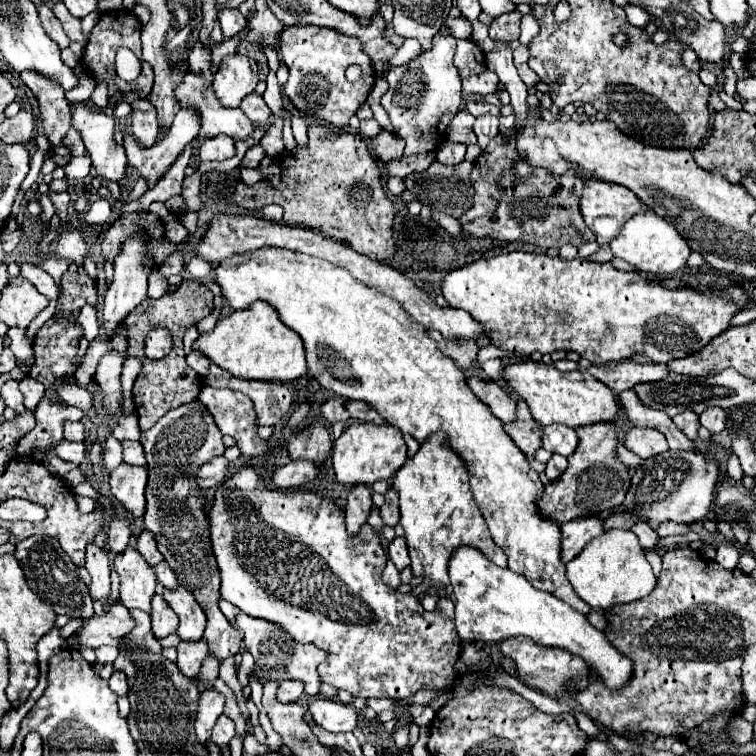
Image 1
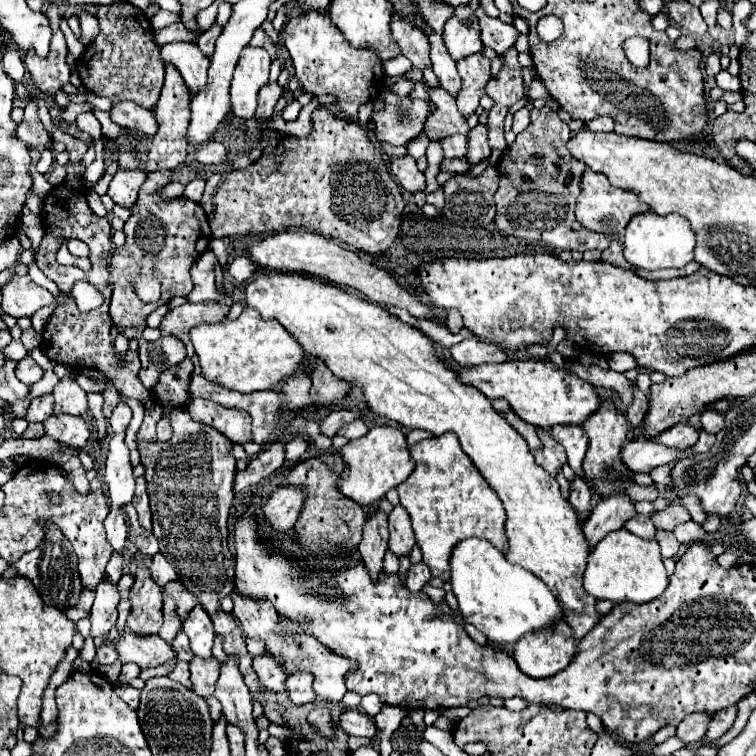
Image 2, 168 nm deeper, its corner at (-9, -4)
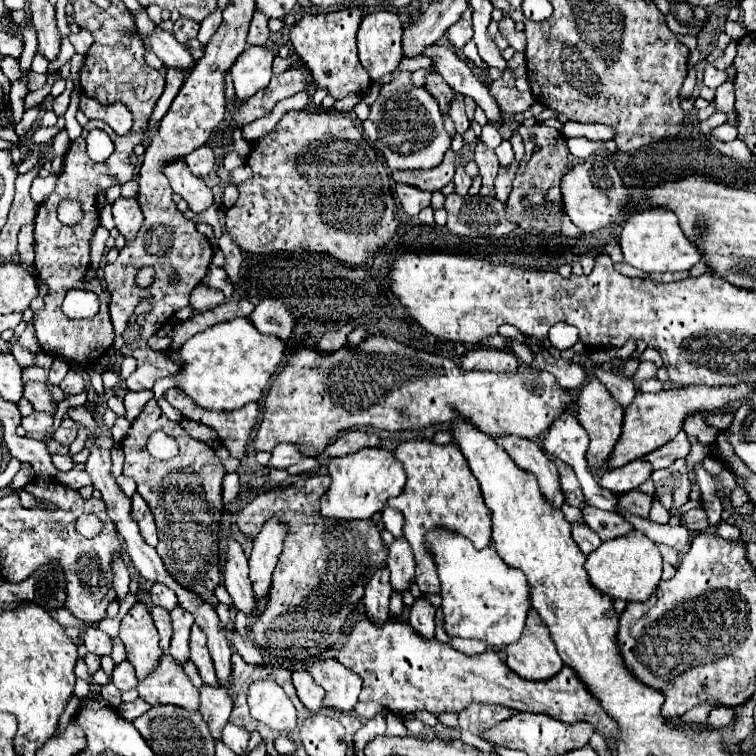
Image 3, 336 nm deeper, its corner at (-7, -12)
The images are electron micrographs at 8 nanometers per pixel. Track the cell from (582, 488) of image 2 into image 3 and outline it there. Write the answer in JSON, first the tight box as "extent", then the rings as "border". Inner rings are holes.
{"extent":[572,524,602,556],"border":[[[574,524],[572,526],[572,538],[574,542],[578,544],[578,548],[582,548],[582,552],[588,556],[590,552],[594,552],[602,540],[588,528],[588,526],[582,526],[582,524]]]}

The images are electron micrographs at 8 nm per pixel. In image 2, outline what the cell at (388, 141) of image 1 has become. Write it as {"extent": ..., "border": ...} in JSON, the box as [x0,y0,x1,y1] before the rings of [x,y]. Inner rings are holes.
{"extent":[390,156,426,192],"border":[[[412,156],[392,158],[390,168],[392,168],[392,172],[396,174],[396,178],[398,178],[398,182],[402,184],[404,190],[408,190],[408,192],[424,190],[426,178],[424,178],[424,174],[416,168],[416,160],[414,160]]]}

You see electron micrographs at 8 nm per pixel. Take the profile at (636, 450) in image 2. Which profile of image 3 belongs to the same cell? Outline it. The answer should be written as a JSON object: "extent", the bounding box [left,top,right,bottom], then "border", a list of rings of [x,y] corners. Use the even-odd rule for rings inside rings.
{"extent":[598,460,652,494],"border":[[[634,460],[622,468],[602,472],[598,476],[600,488],[612,492],[612,494],[626,494],[634,488],[638,488],[642,482],[646,482],[652,474],[652,466],[646,460]]]}

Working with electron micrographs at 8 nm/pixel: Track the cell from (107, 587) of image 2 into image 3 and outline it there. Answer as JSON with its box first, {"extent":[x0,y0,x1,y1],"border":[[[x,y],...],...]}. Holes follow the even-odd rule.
{"extent":[84,626,112,656],"border":[[[94,626],[88,628],[88,632],[86,632],[86,636],[84,636],[84,646],[88,648],[88,652],[92,652],[92,654],[96,654],[96,656],[106,656],[106,654],[110,654],[110,650],[112,650],[110,636],[104,634],[102,630],[94,628]]]}

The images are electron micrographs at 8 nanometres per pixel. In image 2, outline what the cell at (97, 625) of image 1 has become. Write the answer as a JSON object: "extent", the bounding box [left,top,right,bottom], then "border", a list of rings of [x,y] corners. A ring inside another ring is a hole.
{"extent":[106,628,174,668],"border":[[[128,628],[120,634],[118,640],[108,640],[106,644],[112,644],[118,650],[120,660],[124,664],[134,662],[140,668],[158,666],[158,664],[174,658],[174,652],[172,652],[170,644],[164,642],[160,636],[156,636],[156,634],[136,636],[132,632],[128,632]]]}

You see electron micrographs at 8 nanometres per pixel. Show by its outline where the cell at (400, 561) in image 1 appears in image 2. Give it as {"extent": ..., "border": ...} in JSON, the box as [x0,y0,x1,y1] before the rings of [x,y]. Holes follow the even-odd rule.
{"extent":[404,562,430,592],"border":[[[420,562],[420,564],[410,566],[404,584],[406,584],[406,588],[408,588],[410,592],[420,592],[422,586],[424,586],[428,580],[430,580],[430,570],[428,570],[428,566],[426,566],[424,562]]]}

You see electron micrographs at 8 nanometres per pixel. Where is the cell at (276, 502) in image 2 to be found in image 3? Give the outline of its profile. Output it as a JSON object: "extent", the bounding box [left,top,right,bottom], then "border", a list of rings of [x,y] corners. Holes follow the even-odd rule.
{"extent":[250,518,286,600],"border":[[[272,518],[264,524],[262,532],[254,540],[254,548],[250,554],[250,580],[252,580],[252,590],[256,600],[260,600],[262,596],[268,596],[272,572],[282,552],[284,536],[286,536],[284,524]]]}

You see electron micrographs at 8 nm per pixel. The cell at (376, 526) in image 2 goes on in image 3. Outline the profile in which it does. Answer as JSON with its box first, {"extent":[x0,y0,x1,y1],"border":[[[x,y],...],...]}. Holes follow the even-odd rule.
{"extent":[364,568,392,624],"border":[[[380,568],[378,574],[374,574],[366,586],[364,594],[364,614],[370,618],[370,622],[384,624],[388,616],[388,602],[390,602],[392,586],[388,580],[388,570]]]}

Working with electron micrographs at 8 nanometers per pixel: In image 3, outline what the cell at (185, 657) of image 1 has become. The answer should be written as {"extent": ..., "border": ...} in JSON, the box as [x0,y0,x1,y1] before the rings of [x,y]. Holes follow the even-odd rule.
{"extent":[200,686,232,740],"border":[[[202,686],[200,690],[200,714],[206,720],[210,734],[214,740],[222,738],[222,728],[228,724],[232,712],[232,698],[228,696],[226,688],[218,686]]]}

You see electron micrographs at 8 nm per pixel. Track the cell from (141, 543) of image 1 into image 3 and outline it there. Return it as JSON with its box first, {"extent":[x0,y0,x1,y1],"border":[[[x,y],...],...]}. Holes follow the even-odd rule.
{"extent":[150,584,178,612],"border":[[[154,584],[152,590],[150,590],[150,598],[152,598],[152,602],[154,602],[156,606],[166,608],[168,612],[178,606],[178,598],[176,598],[174,592],[172,592],[170,588],[166,588],[164,584]]]}

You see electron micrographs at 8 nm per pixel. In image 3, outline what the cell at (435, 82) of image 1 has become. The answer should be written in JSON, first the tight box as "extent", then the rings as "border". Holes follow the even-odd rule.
{"extent":[446,6,472,50],"border":[[[470,6],[460,16],[460,20],[448,28],[446,36],[448,36],[448,42],[458,50],[464,48],[464,44],[472,38],[472,8]]]}

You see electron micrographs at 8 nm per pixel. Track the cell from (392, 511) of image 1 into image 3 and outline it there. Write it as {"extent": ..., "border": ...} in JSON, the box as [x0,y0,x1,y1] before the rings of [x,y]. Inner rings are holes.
{"extent":[388,538,414,594],"border":[[[396,538],[390,544],[390,556],[388,556],[388,570],[390,570],[390,582],[394,592],[402,594],[406,592],[414,582],[414,554],[410,544],[404,538]]]}

